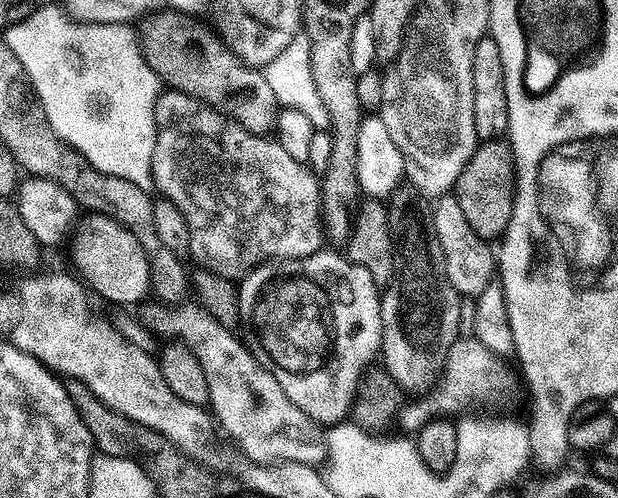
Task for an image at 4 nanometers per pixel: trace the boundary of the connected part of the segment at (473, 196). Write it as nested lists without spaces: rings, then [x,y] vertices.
[[[505,139],[480,142],[467,167],[463,167],[455,186],[455,194],[468,223],[477,235],[486,239],[500,238],[511,223],[516,171],[513,146]]]

